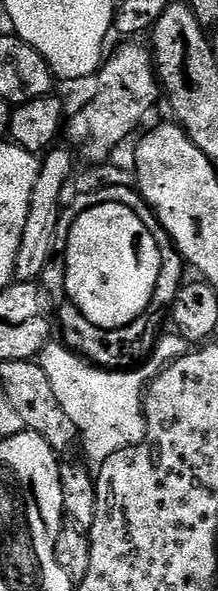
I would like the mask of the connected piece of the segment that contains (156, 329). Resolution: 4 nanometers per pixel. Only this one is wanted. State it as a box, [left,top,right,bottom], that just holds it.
[56,202,188,370]

